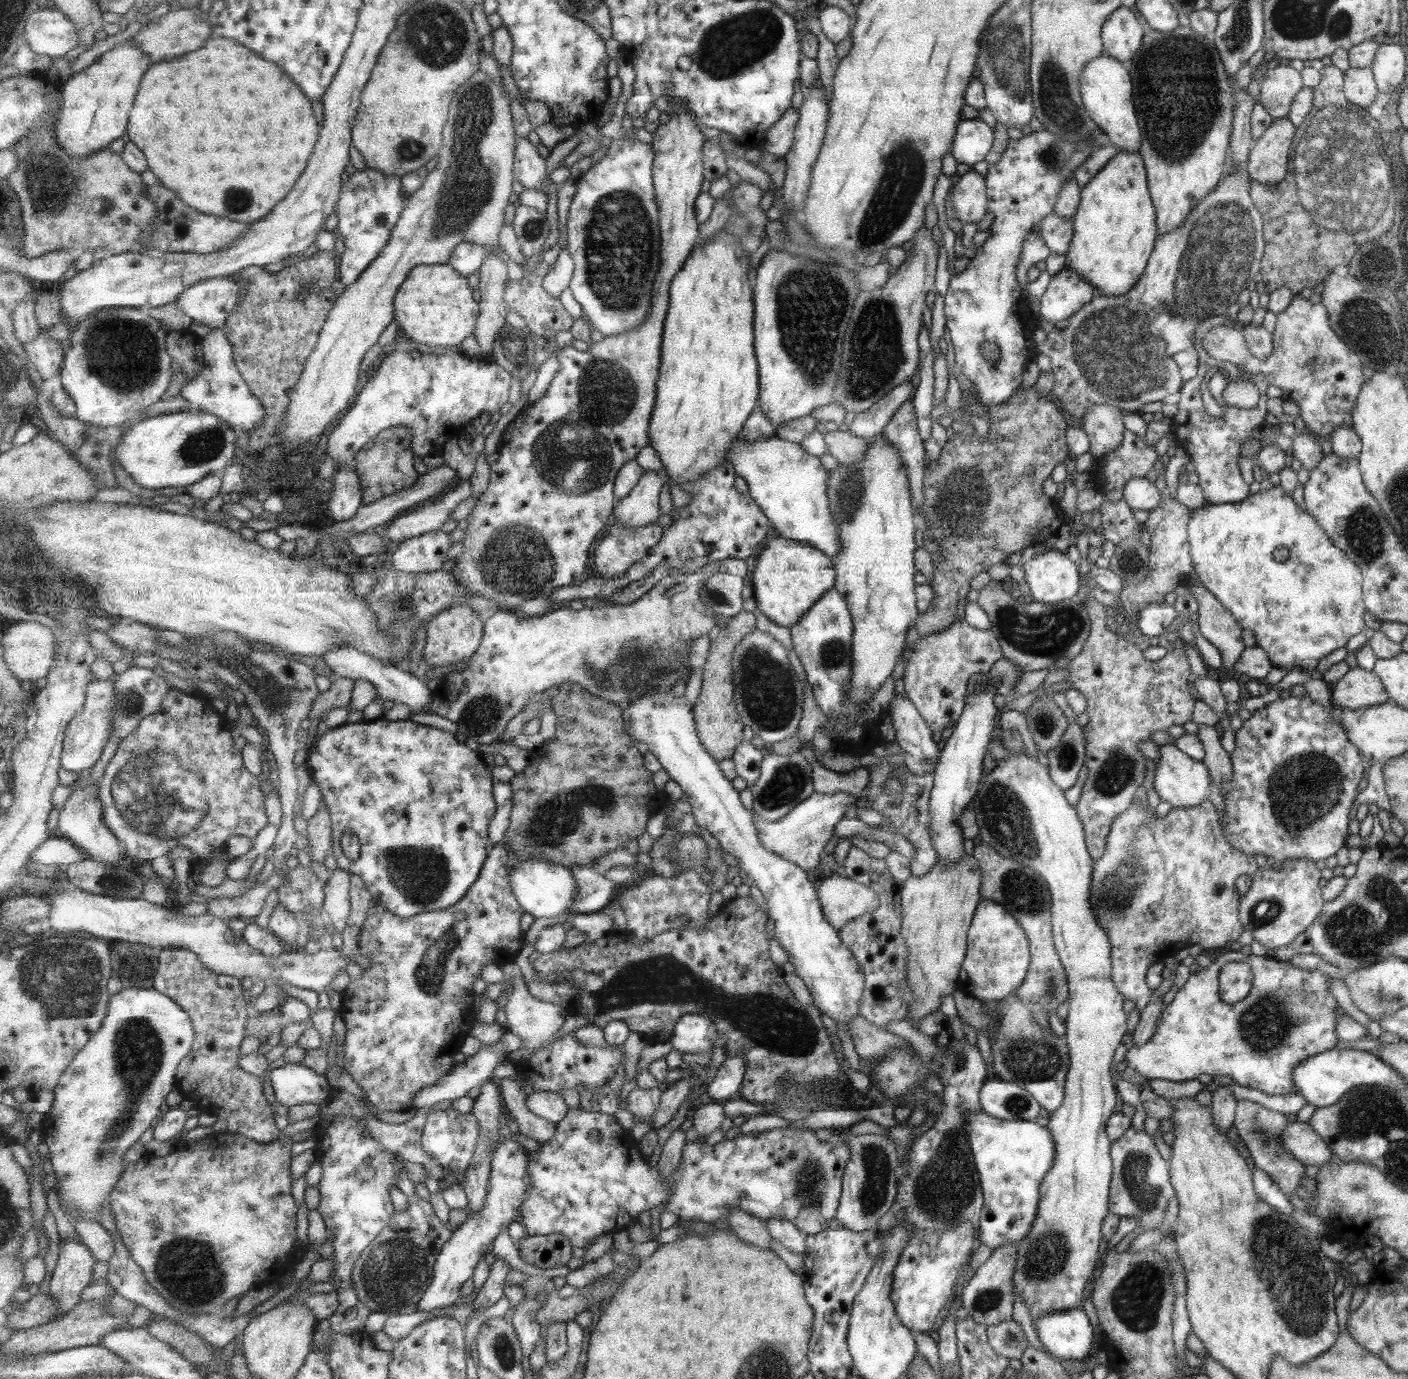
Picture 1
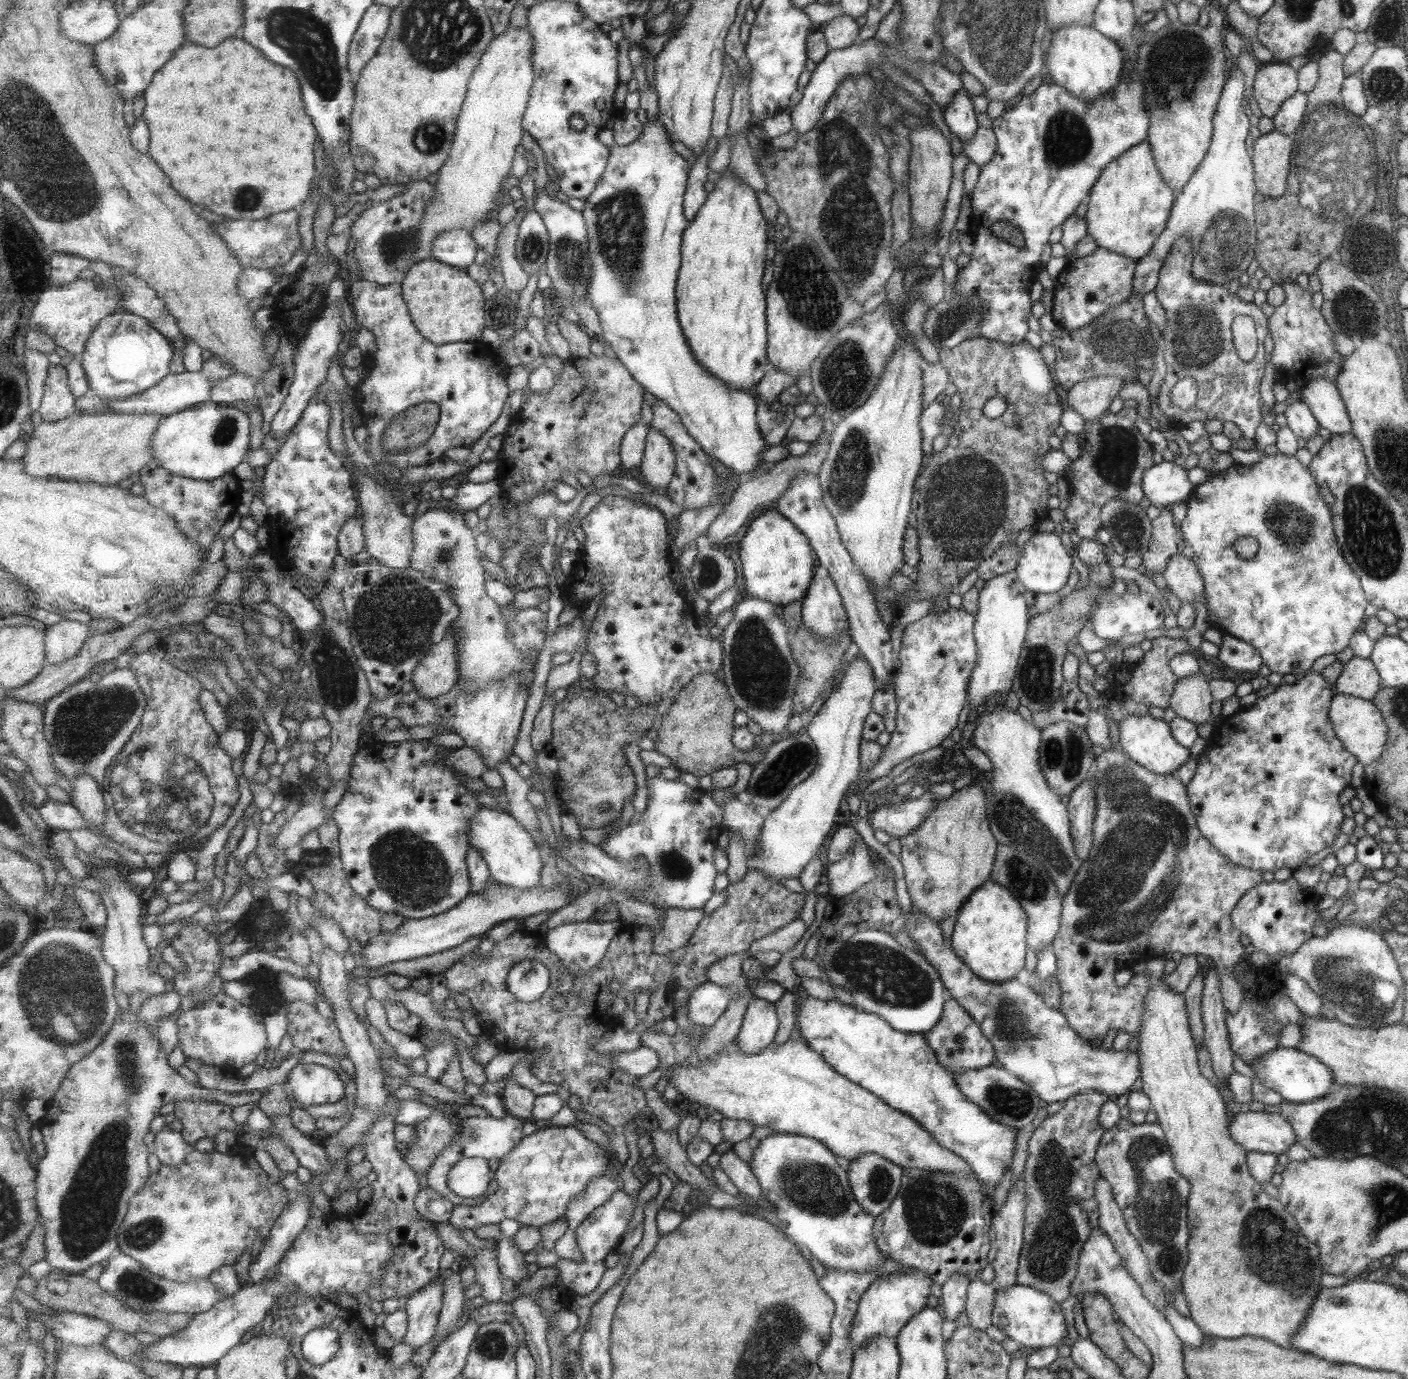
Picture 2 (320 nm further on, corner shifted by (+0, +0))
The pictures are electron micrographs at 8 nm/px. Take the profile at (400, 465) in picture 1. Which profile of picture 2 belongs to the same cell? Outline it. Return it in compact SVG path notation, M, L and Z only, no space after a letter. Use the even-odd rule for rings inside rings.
M425 402L402 412L387 427L384 445L391 450L414 449L428 442L440 424L442 410L433 402Z

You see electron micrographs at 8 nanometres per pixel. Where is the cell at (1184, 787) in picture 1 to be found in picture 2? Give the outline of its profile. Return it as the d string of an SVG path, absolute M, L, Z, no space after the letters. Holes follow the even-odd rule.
M1125 715L1117 721L1118 742L1129 758L1143 765L1155 774L1175 774L1176 770L1188 760L1188 748L1180 744L1170 733L1170 725L1163 718L1151 715Z

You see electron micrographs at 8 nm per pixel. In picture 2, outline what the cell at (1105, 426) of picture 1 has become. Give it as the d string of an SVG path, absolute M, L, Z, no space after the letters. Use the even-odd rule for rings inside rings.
M1094 376L1077 382L1069 388L1067 405L1083 420L1095 420L1103 416L1113 398L1118 397L1123 383L1115 376Z

